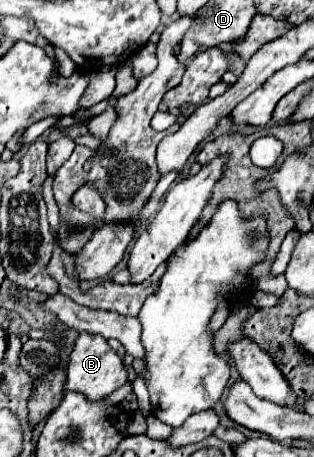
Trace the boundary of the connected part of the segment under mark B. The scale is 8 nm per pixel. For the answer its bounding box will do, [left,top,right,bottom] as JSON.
[66,334,126,400]

